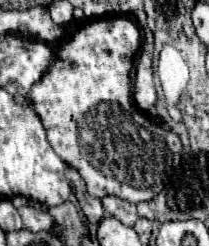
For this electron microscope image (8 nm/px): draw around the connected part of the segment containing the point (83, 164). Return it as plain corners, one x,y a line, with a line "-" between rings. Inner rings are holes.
126,17
96,19
74,33
54,55
50,71
32,87
32,107
42,119
52,149
64,163
74,167
86,181
92,197
116,195
130,203
152,201
164,189
164,177
180,165
182,143
172,131
152,123
144,111
134,105
130,89
130,71
134,55
140,49
140,29

